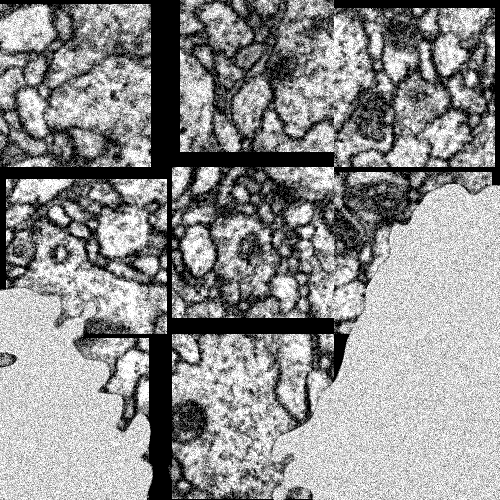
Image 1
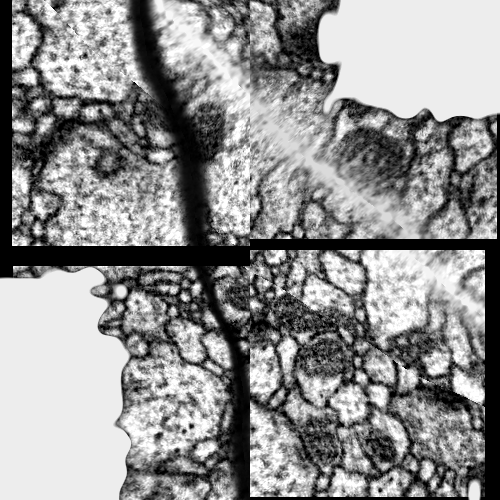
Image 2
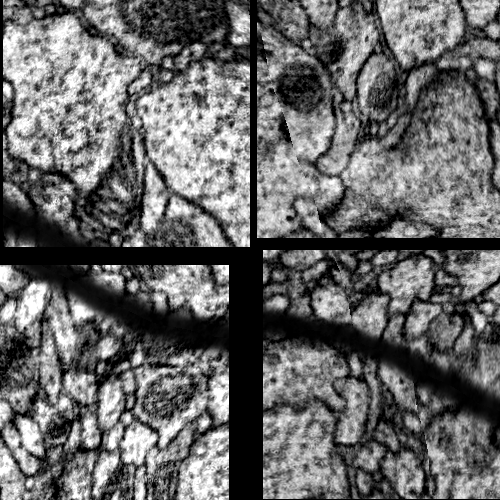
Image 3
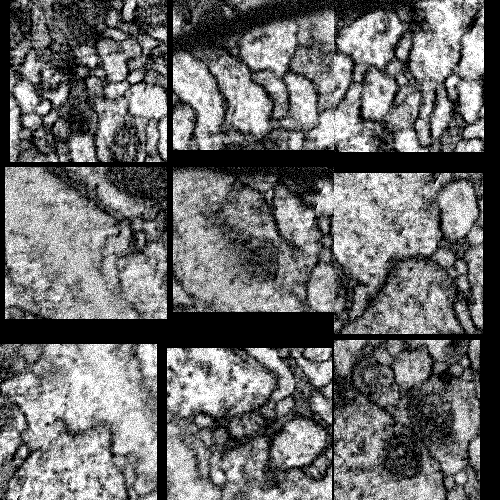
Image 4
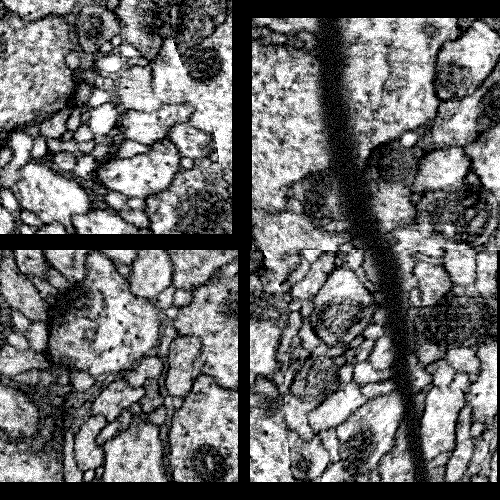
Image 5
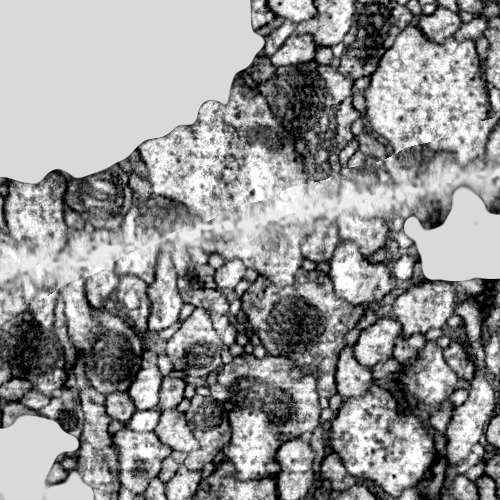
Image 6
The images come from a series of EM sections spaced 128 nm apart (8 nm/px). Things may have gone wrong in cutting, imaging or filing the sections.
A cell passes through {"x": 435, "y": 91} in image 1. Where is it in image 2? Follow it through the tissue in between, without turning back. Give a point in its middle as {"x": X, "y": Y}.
{"x": 354, "y": 460}

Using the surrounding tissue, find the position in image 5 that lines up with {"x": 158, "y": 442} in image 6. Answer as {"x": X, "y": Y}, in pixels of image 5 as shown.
{"x": 346, "y": 411}

